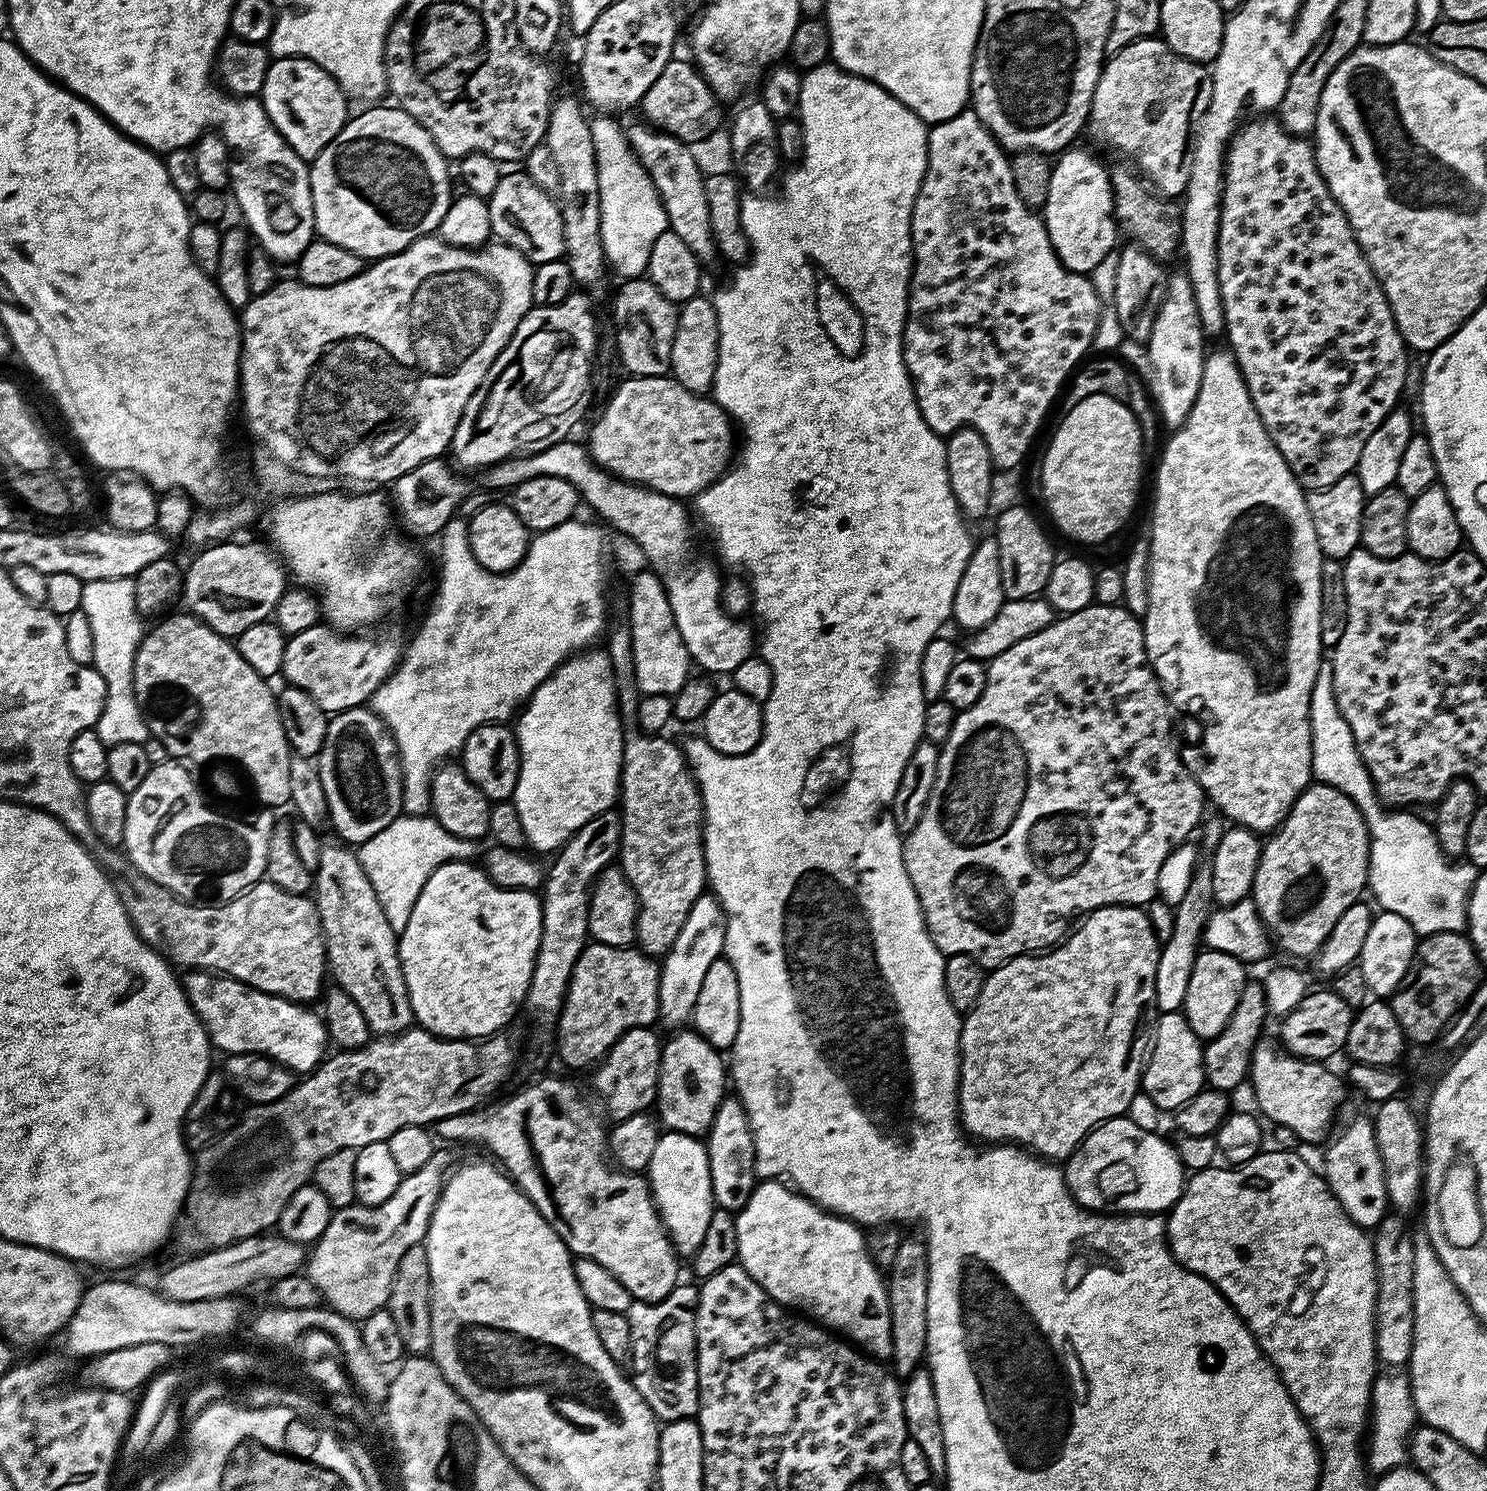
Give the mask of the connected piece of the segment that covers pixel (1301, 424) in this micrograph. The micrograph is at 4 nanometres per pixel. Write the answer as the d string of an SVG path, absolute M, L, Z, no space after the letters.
M1252 118L1248 125L1245 123L1233 135L1224 158L1224 168L1222 175L1222 191L1220 194L1220 229L1218 230L1218 242L1216 243L1216 257L1218 258L1218 282L1220 283L1220 293L1222 294L1222 306L1224 307L1224 332L1228 336L1227 347L1230 349L1233 356L1236 357L1236 365L1240 367L1242 378L1248 387L1250 398L1254 402L1254 406L1258 410L1258 414L1262 418L1262 422L1266 426L1266 430L1270 434L1270 438L1274 442L1274 446L1278 446L1278 450L1282 454L1282 458L1286 458L1286 466L1290 466L1290 470L1296 476L1296 481L1299 482L1305 489L1311 490L1314 488L1325 488L1326 486L1334 486L1334 482L1338 482L1338 478L1343 476L1351 476L1355 473L1356 463L1358 458L1362 458L1362 446L1366 446L1366 441L1369 440L1370 434L1374 434L1374 430L1378 430L1378 426L1383 420L1388 417L1391 412L1397 407L1396 399L1400 396L1400 391L1404 388L1404 383L1408 380L1408 355L1409 349L1404 343L1402 334L1398 330L1398 326L1394 322L1394 314L1390 310L1390 302L1386 298L1386 294L1382 290L1380 283L1376 281L1376 276L1372 272L1372 268L1368 264L1368 260L1364 257L1364 251L1360 249L1360 243L1356 240L1354 230L1350 226L1350 222L1346 218L1346 214L1342 210L1342 206L1332 197L1330 190L1326 186L1326 182L1322 178L1322 174L1316 165L1316 153L1313 145L1308 144L1303 135L1293 134L1284 128L1279 119L1264 120L1268 118Z

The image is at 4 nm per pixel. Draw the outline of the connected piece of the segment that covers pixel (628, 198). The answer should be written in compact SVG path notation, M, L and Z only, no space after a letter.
M608 114L591 121L592 141L596 155L598 194L600 195L600 233L604 259L620 278L640 278L647 273L650 250L664 232L669 231L668 215L658 190L646 174L640 157L632 151L625 129L615 124Z

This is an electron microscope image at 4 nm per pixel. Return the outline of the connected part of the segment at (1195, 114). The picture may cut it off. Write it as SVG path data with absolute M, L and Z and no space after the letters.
M1163 39L1139 40L1107 57L1092 95L1086 132L1098 143L1105 144L1116 152L1140 152L1144 144L1148 144L1147 183L1161 197L1180 198L1186 190L1186 182L1190 182L1190 162L1194 158L1196 127L1202 114L1206 114L1210 106L1211 93L1212 74L1205 65L1179 56Z

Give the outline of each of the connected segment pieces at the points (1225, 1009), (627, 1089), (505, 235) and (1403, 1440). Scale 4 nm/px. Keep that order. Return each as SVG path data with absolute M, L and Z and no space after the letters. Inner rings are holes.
M1202 950L1196 955L1194 971L1191 972L1190 983L1186 986L1182 1011L1186 1022L1190 1022L1190 1030L1194 1030L1201 1042L1212 1040L1218 1034L1222 1034L1222 1030L1226 1030L1226 1022L1230 1022L1234 1006L1238 1006L1238 998L1242 998L1242 990L1246 983L1244 971L1244 961L1230 954Z
M651 1027L635 1028L624 1032L608 1055L595 1065L591 1073L592 1084L604 1099L613 1121L625 1120L639 1112L648 1112L656 1103L656 1088L660 1084L661 1037L652 1033Z
M505 171L494 186L494 194L487 197L492 236L519 250L533 266L559 260L565 255L560 205L528 177L527 171L519 171Z
M1388 1370L1377 1375L1372 1384L1370 1431L1366 1436L1366 1468L1369 1473L1393 1472L1409 1459L1408 1441L1418 1424L1411 1382L1407 1375ZM1376 1472L1376 1473L1375 1473Z

